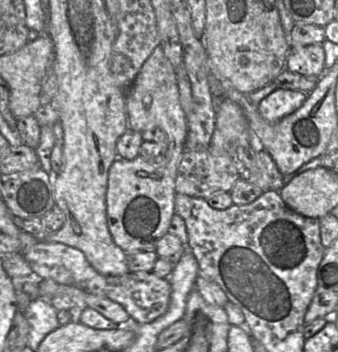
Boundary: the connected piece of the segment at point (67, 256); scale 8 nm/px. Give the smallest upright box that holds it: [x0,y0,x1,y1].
[21,241,171,324]

